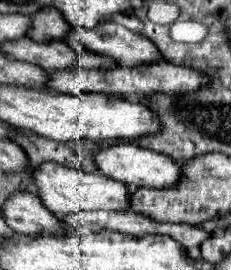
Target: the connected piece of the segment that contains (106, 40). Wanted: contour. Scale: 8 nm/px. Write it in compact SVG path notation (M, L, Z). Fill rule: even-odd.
M115 22L99 24L99 28L73 28L69 36L69 44L79 52L79 48L87 48L105 56L115 58L123 66L141 66L141 64L157 64L163 60L159 48L145 36L135 34Z

